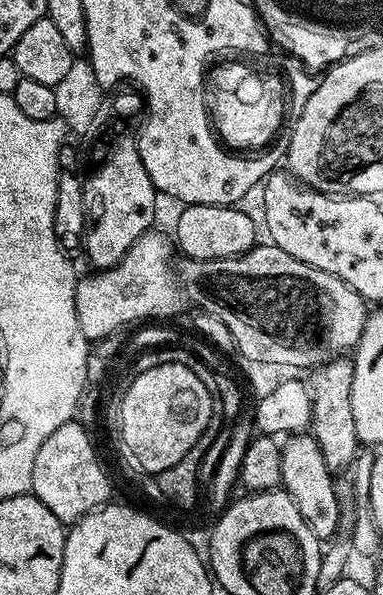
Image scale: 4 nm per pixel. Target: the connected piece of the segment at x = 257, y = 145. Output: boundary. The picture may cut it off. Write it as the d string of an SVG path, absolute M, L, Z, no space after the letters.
M229 64L210 71L209 86L212 101L213 98L215 100L215 130L226 147L239 152L251 152L266 147L272 141L271 136L278 130L283 118L283 106L287 104L286 99L285 102L283 100L283 84L277 77L255 72L243 64Z

